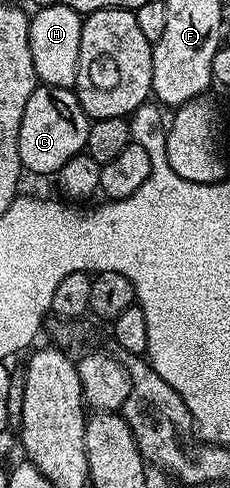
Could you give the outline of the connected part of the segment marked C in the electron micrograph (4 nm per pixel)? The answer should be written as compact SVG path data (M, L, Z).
M37 84L26 103L26 111L22 111L22 127L18 127L18 155L20 156L21 166L27 172L29 169L32 173L55 175L62 166L70 163L70 159L74 159L74 155L85 152L89 148L89 124L88 113L82 107L82 103L78 103L76 94L72 89L63 89L57 85Z

